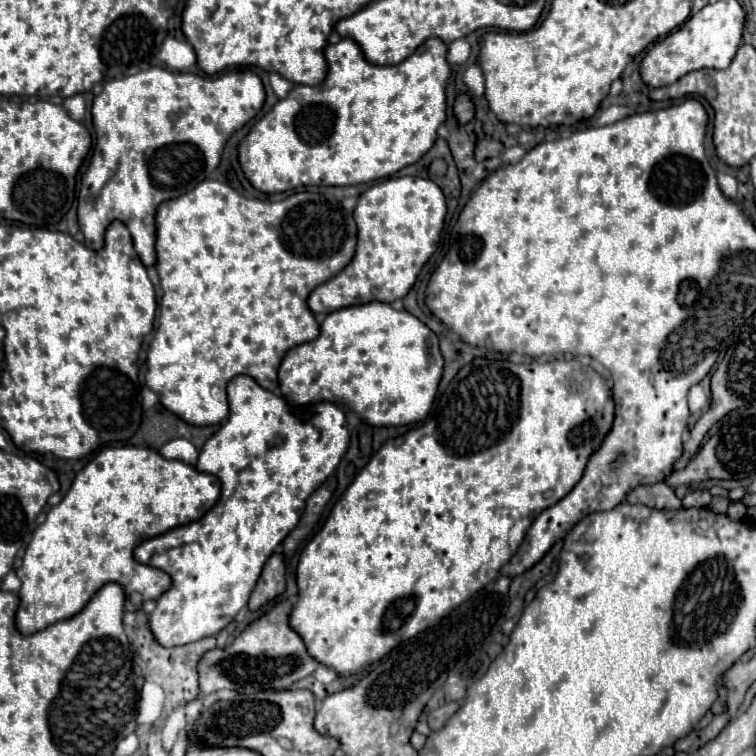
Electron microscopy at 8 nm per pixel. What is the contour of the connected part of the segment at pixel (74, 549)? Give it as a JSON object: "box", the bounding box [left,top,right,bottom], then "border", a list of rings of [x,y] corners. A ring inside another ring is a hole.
{"box":[16,447,220,635],"border":[[[106,447],[106,449],[102,449],[102,451],[76,475],[76,479],[74,479],[70,491],[66,493],[66,497],[64,497],[56,507],[52,507],[52,509],[48,511],[46,521],[44,521],[42,525],[38,525],[38,529],[34,531],[34,537],[32,537],[28,549],[26,549],[22,567],[16,571],[18,579],[22,581],[22,587],[20,587],[20,593],[18,593],[18,597],[20,597],[20,607],[18,607],[18,611],[16,611],[16,627],[18,627],[18,631],[20,631],[22,635],[34,635],[34,633],[38,633],[38,631],[42,631],[42,629],[46,629],[46,627],[58,623],[58,621],[70,619],[72,615],[80,613],[80,611],[86,607],[86,603],[92,599],[92,595],[94,595],[102,585],[106,585],[106,583],[110,583],[110,581],[120,583],[126,593],[138,591],[138,593],[142,593],[146,599],[158,599],[164,591],[168,591],[168,589],[172,587],[172,579],[170,579],[168,573],[164,573],[164,571],[160,571],[160,569],[154,569],[154,567],[150,567],[150,565],[142,565],[142,563],[134,561],[134,547],[136,547],[144,537],[156,537],[156,535],[162,535],[162,533],[166,533],[166,531],[170,531],[170,529],[174,529],[174,527],[180,527],[180,525],[198,521],[208,509],[212,509],[212,507],[216,505],[218,497],[220,497],[220,481],[218,481],[218,477],[208,475],[208,473],[198,473],[192,465],[186,465],[186,463],[182,463],[182,461],[164,459],[164,457],[162,457],[158,451],[154,451],[154,449],[148,449],[148,447]]]}

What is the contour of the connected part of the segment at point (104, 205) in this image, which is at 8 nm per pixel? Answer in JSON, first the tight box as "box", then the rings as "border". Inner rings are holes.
{"box":[78,67,266,267],"border":[[[152,67],[148,71],[140,71],[136,75],[130,75],[130,77],[118,79],[118,81],[108,81],[104,85],[102,93],[94,99],[94,105],[92,105],[92,121],[94,121],[94,131],[96,131],[96,137],[98,137],[98,149],[94,149],[92,161],[88,165],[88,171],[82,175],[82,189],[80,189],[80,195],[78,195],[78,223],[80,223],[80,229],[82,229],[84,237],[86,237],[86,245],[90,249],[94,249],[94,251],[100,251],[104,247],[104,231],[106,231],[106,227],[112,221],[122,221],[132,233],[134,249],[136,249],[140,261],[146,267],[154,267],[156,265],[156,249],[154,249],[154,245],[156,245],[156,209],[158,209],[158,205],[168,201],[168,199],[180,197],[182,193],[188,193],[190,189],[194,189],[194,185],[198,185],[204,179],[208,179],[210,173],[220,163],[222,149],[224,149],[226,141],[232,137],[232,133],[242,129],[250,119],[254,119],[258,115],[258,111],[264,105],[264,99],[266,99],[266,93],[264,93],[264,85],[262,85],[260,77],[256,73],[252,73],[252,71],[248,71],[248,69],[230,71],[230,73],[224,73],[224,75],[218,75],[218,77],[198,77],[198,75],[192,75],[192,73],[178,73],[178,71],[168,71],[164,67]]]}

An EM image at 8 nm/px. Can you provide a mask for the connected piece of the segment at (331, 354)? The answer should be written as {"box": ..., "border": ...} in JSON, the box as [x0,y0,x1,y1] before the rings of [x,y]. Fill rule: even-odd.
{"box":[278,301,444,427],"border":[[[372,301],[330,313],[320,325],[318,339],[302,343],[286,353],[278,369],[278,377],[284,397],[290,401],[290,405],[294,405],[296,411],[302,411],[306,405],[312,405],[316,401],[344,401],[370,425],[388,427],[410,425],[426,419],[438,393],[442,371],[444,359],[436,333],[412,313],[396,311],[388,303]]]}

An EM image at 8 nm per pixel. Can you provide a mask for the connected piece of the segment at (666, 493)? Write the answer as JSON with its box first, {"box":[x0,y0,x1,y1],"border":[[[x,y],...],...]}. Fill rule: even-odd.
{"box":[628,481,682,509],"border":[[[660,481],[654,485],[638,485],[634,487],[628,497],[628,503],[642,503],[642,505],[650,505],[654,509],[680,509],[682,501],[676,497],[674,489]]]}

